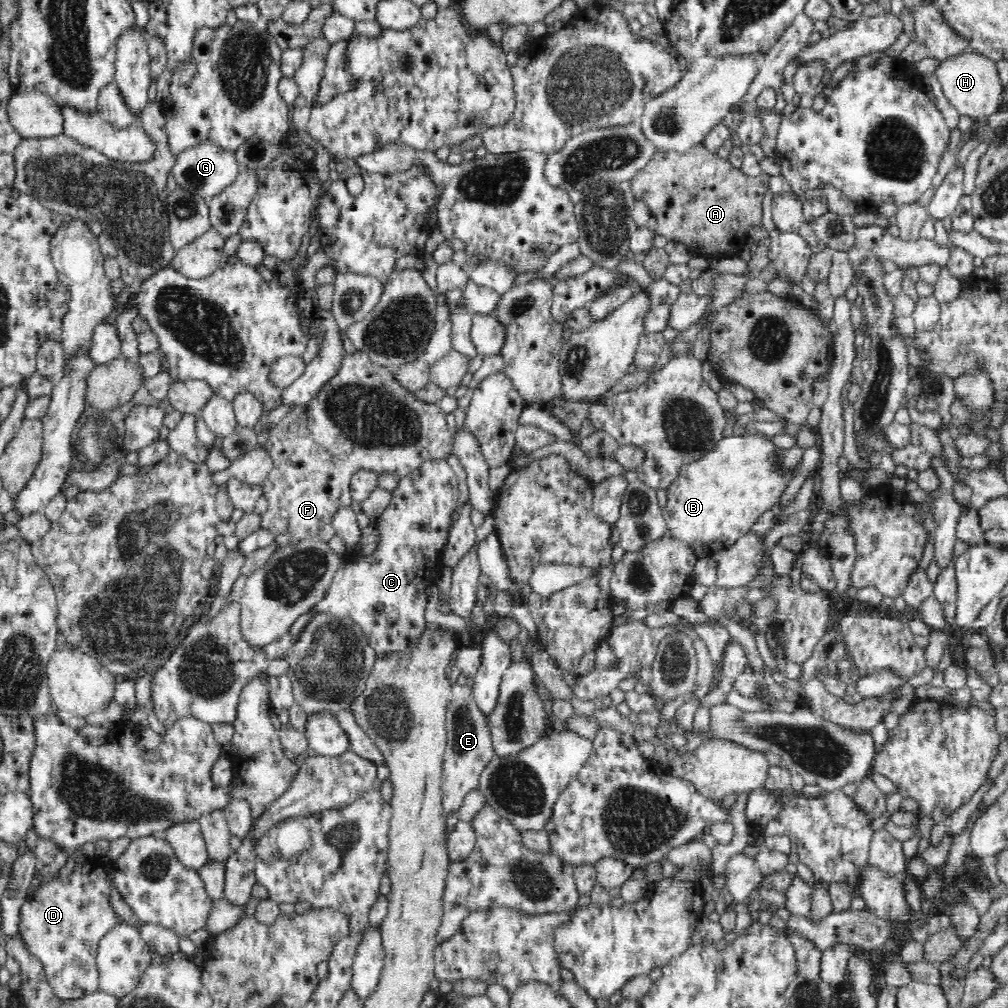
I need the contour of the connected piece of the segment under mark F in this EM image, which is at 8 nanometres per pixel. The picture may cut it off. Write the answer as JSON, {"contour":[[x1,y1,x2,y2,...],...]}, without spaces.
{"contour":[[341,331,342,345,344,345,344,352,336,372,330,377,318,391,318,394,307,402,302,407,295,407,290,413,286,414,282,422,274,425,269,438,264,448,268,451,270,458,273,460,273,467,266,478,265,486,263,487,263,496,268,501,268,510,262,514,261,528,267,529,280,544,293,544,301,542,303,539,313,539,318,537,320,529,325,524,331,524,332,516,334,516,338,508,342,506,350,507,352,496,350,495,349,484,352,475,355,472,366,470,376,472,378,475,384,472,396,474,396,476,403,477,411,473,415,468,418,468,422,462,430,459,447,459,452,453,453,437,448,431,446,424,446,413,441,409,438,403,424,402,418,400,416,394,410,389,407,389,396,379,394,371,396,367,387,367,386,365,376,364,366,352,360,349,352,348,344,336,344,331]]}

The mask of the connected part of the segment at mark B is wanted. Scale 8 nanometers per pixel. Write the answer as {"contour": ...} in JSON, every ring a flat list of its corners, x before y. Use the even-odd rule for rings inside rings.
{"contour":[[745,434,731,435,717,444,712,452,702,456,700,460,685,464,680,476,674,480,667,490,668,501,663,510,666,522,666,534,688,544,691,548,705,555,712,556,736,543,744,534,752,530,759,516,772,514,772,508,780,504,782,494,790,486,794,478,794,469,782,467,778,463,778,454,782,452,778,444,774,444,768,435]]}

